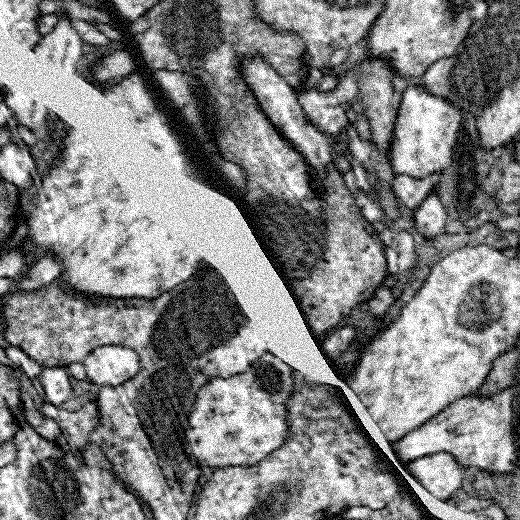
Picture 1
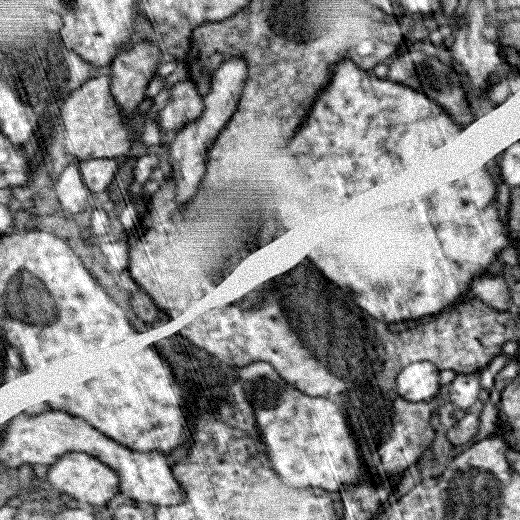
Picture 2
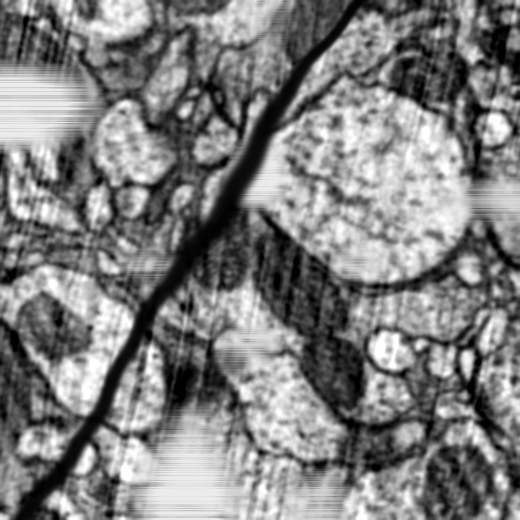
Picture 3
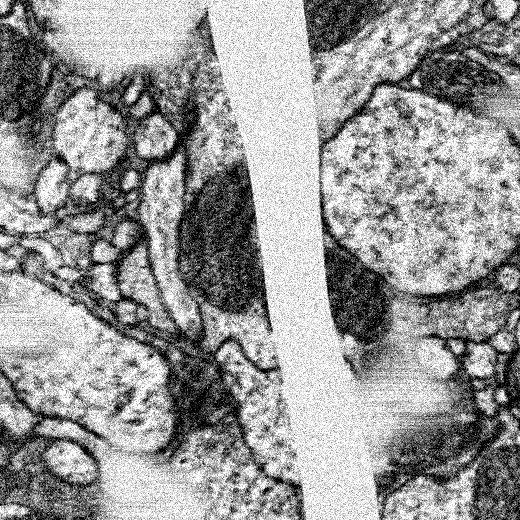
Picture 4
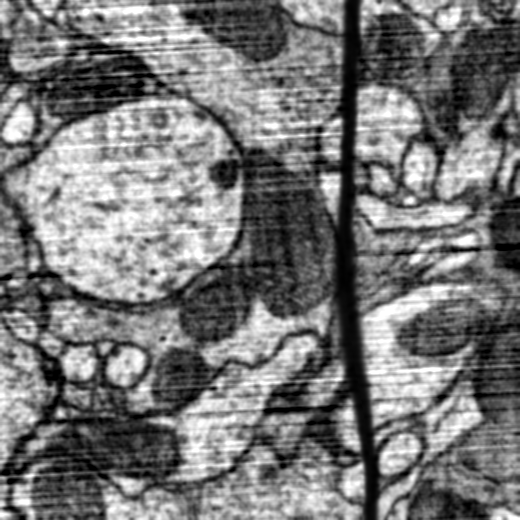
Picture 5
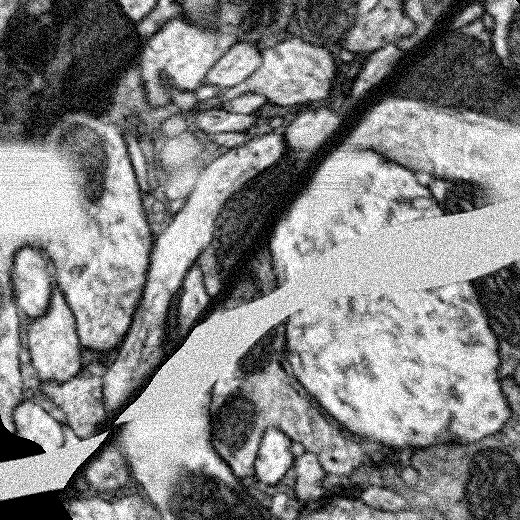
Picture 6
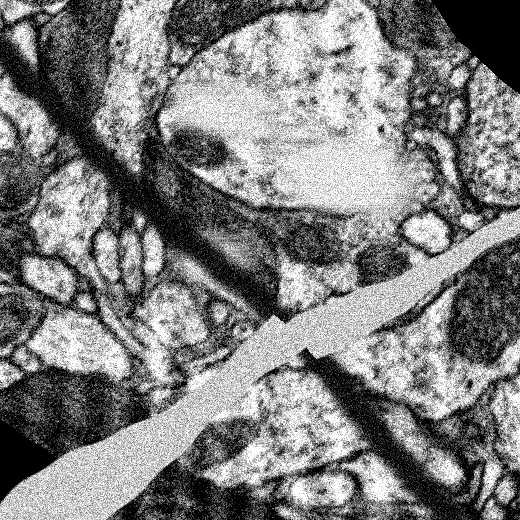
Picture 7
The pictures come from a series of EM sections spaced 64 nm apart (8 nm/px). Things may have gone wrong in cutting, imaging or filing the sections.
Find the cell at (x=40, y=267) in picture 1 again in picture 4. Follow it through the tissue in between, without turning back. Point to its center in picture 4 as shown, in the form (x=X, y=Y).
(x=510, y=278)

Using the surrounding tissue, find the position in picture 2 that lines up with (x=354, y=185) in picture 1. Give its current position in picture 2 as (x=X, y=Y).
(x=152, y=176)

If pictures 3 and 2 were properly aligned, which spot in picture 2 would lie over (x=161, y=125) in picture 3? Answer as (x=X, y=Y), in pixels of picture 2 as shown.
(x=132, y=98)

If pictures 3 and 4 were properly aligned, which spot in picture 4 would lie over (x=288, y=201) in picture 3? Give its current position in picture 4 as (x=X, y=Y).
(x=347, y=212)

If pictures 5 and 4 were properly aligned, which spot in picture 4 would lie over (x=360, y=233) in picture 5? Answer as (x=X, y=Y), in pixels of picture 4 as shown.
(x=109, y=238)

